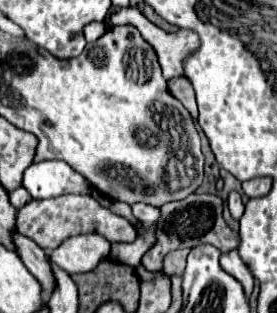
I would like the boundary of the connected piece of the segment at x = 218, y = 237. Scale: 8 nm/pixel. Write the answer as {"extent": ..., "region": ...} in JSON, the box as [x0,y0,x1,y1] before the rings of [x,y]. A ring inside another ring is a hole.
{"extent":[136,194,238,281],"region":[[[190,194],[184,200],[168,202],[160,208],[160,218],[156,222],[157,243],[141,259],[141,264],[136,268],[136,273],[143,281],[165,276],[164,272],[155,271],[159,263],[163,269],[163,259],[166,254],[179,248],[192,248],[200,244],[212,244],[220,252],[230,252],[238,246],[238,234],[234,234],[222,218],[222,198],[216,194]],[[145,268],[149,271],[147,271]]]}

